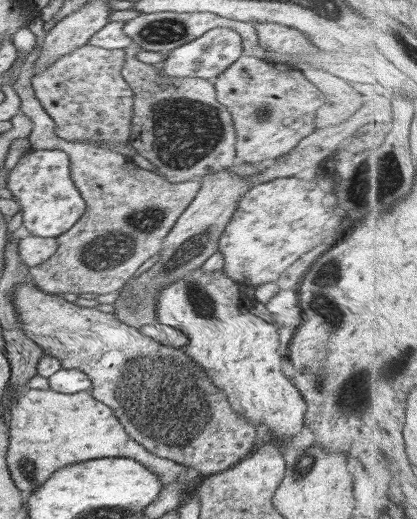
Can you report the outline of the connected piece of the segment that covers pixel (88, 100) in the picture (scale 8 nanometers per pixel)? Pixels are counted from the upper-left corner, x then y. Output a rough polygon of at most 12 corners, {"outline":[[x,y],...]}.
{"outline":[[88,43],[31,78],[64,141],[128,143],[124,53]]}

